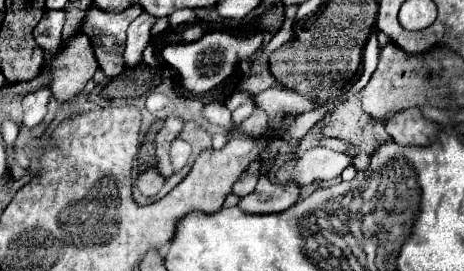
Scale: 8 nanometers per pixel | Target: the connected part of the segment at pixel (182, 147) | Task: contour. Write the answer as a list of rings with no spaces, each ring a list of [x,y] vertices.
[[[174,139],[172,141],[172,147],[170,147],[170,161],[172,161],[172,167],[174,167],[174,173],[176,171],[180,171],[184,165],[186,165],[186,161],[188,161],[188,157],[190,157],[190,145],[186,143],[186,141],[182,141],[182,139]]]

